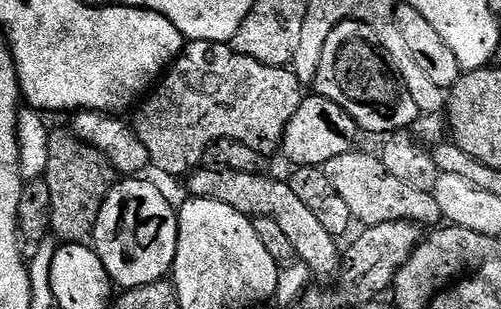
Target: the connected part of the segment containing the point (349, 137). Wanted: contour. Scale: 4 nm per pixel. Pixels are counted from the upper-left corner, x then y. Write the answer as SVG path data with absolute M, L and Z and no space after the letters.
M313 93L304 96L301 107L297 109L295 115L289 121L283 136L283 144L281 146L282 156L286 156L293 164L292 166L303 168L305 166L313 166L320 168L329 159L335 159L338 155L350 153L354 150L357 135L360 136L361 130L359 125L351 115L343 107L337 106L332 100L325 99L323 96Z

